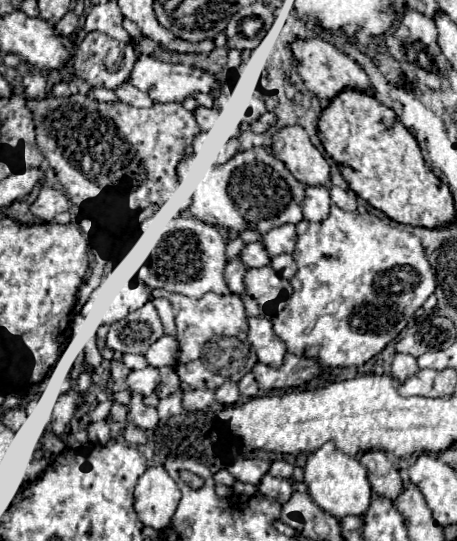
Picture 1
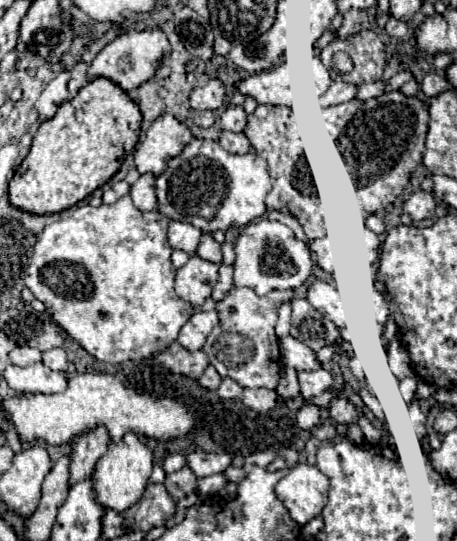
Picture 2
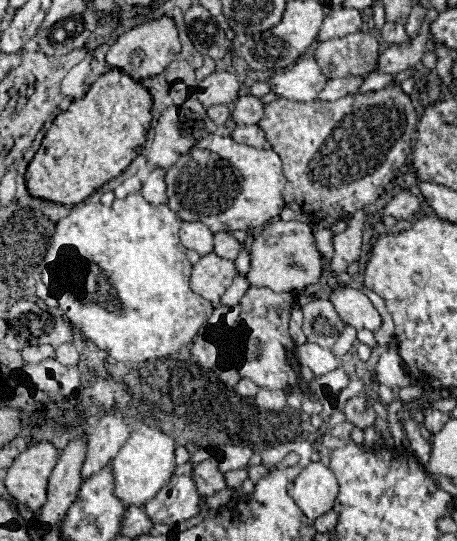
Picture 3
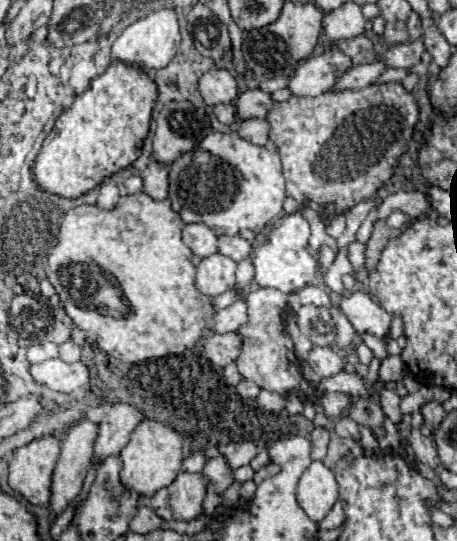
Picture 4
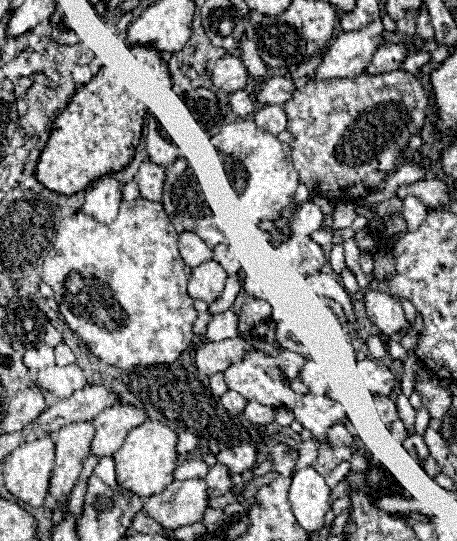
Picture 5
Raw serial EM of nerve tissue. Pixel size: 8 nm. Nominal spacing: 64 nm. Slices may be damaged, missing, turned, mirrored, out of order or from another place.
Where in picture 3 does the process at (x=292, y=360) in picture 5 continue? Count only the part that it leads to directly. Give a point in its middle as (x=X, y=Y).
(x=296, y=318)

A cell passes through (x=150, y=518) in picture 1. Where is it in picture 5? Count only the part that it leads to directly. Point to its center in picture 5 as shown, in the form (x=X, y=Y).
(x=310, y=495)

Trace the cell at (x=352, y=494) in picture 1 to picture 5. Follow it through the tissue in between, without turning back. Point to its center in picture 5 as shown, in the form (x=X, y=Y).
(x=145, y=465)

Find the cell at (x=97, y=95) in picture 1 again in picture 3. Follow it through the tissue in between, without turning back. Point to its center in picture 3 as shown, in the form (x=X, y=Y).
(x=374, y=83)

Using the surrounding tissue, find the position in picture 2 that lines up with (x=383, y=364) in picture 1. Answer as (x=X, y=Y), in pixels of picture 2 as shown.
(x=74, y=360)

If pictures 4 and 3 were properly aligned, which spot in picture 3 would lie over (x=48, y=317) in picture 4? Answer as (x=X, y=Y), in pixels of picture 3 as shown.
(x=48, y=317)

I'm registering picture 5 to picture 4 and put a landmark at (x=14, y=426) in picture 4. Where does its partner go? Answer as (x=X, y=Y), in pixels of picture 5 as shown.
(x=6, y=432)

